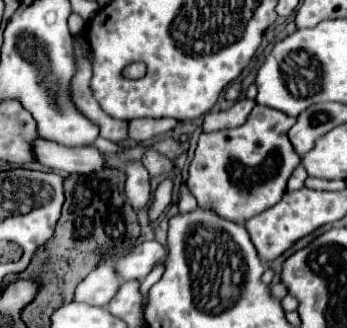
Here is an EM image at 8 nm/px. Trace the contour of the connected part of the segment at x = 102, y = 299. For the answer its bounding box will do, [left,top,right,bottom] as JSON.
[75,264,121,306]

